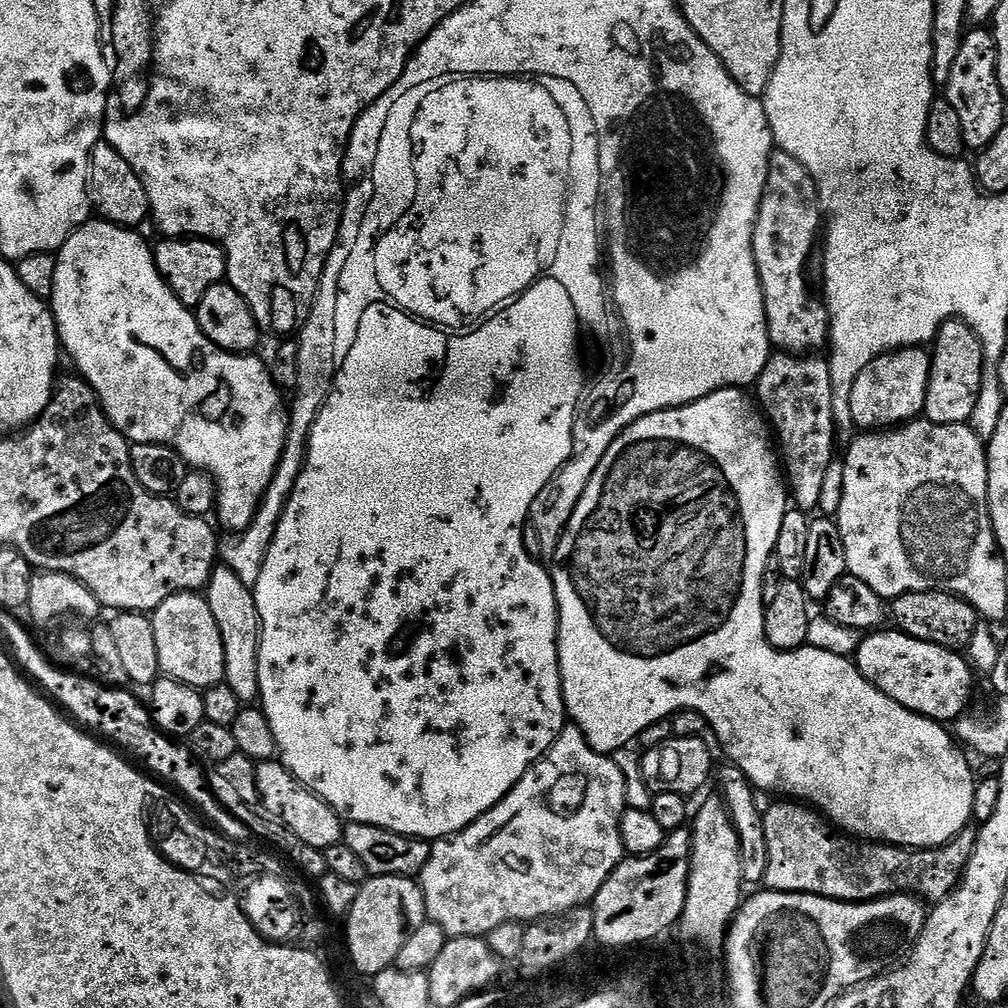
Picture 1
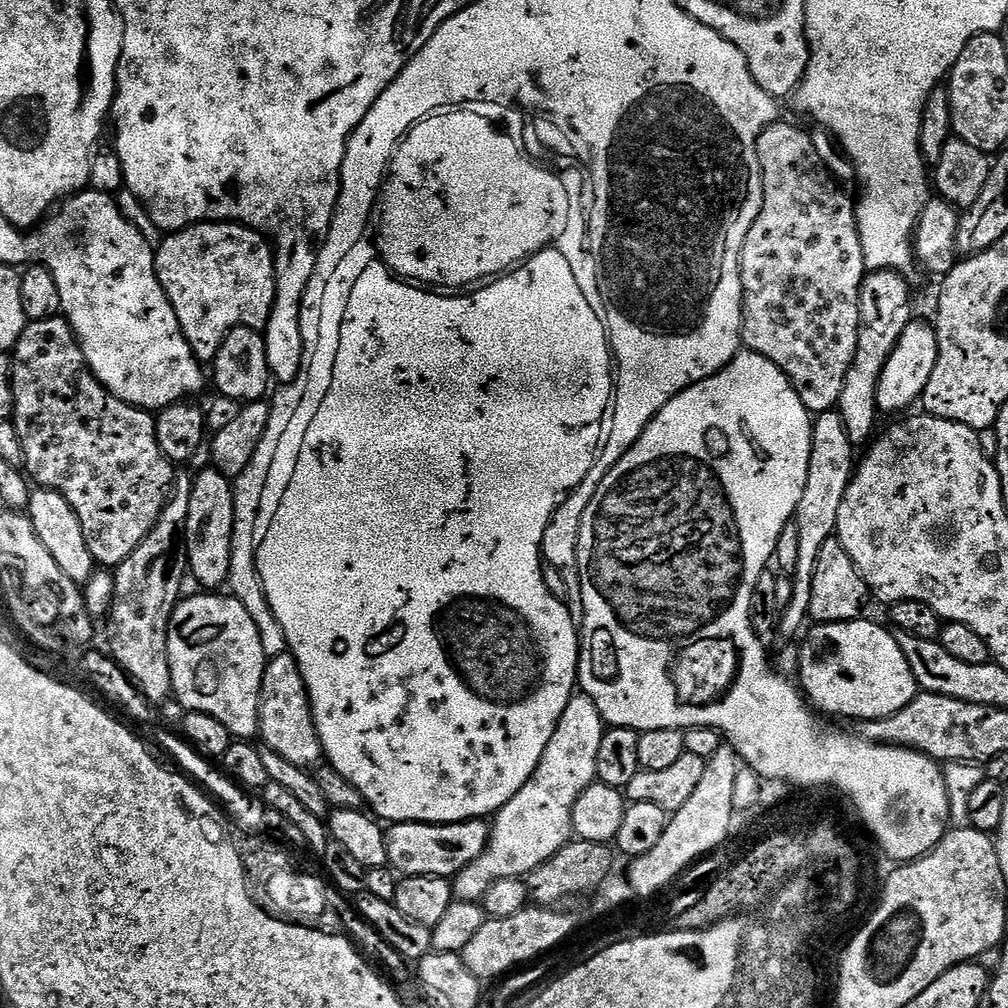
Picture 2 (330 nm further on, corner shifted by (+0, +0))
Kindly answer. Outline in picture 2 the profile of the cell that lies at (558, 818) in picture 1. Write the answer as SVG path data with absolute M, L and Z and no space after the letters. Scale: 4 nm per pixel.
M572 695L566 702L566 710L562 710L562 718L558 718L554 738L546 745L542 762L538 762L526 786L495 813L484 852L454 878L455 899L483 901L494 882L502 878L526 878L574 839L572 807L591 784L597 783L598 750L605 731L604 719L591 698Z

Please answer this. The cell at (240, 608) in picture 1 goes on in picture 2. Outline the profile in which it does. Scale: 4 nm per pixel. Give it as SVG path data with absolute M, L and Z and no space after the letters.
M205 466L200 473L197 471L192 481L184 545L188 551L188 572L191 579L193 576L204 590L220 590L228 582L235 518L233 489L233 481L211 466Z

